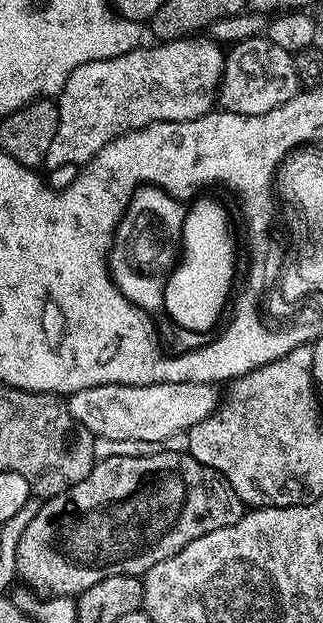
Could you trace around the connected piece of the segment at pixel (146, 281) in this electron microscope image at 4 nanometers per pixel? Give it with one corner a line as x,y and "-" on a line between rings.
140,183
133,192
125,217
117,223
117,230
113,234
113,244
109,247
109,274
117,289
129,299
129,303
134,309
140,310
143,306
159,304
159,284
155,280
151,281
155,274
155,266
141,266
141,278
131,276
131,270
127,268
127,260
125,260
125,246
123,246
123,242
127,238
127,230
131,224
133,226
179,226
181,208
173,206
173,202
171,202
178,196
178,193
175,190
160,188
157,184

